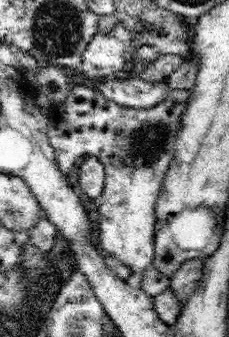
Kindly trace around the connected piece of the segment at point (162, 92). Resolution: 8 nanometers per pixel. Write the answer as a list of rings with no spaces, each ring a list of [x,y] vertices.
[[[136,76],[107,81],[99,86],[104,98],[116,102],[122,108],[152,108],[170,96],[168,81],[144,81]]]

